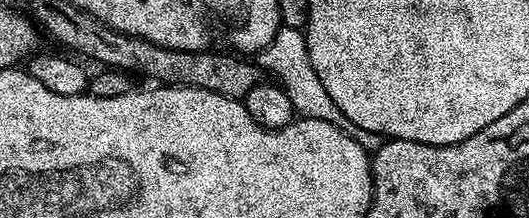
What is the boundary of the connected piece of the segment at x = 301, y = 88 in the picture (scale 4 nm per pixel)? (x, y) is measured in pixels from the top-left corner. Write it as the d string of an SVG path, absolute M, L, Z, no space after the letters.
M281 25L276 34L276 38L266 48L257 55L257 63L263 71L270 71L279 79L288 98L291 99L294 111L303 119L331 122L332 125L344 130L354 140L360 142L363 149L374 153L384 143L381 133L364 130L363 127L356 126L351 119L345 118L336 102L328 95L328 90L321 85L320 78L316 75L316 70L312 67L311 59L308 58L307 40L305 31L294 27Z

